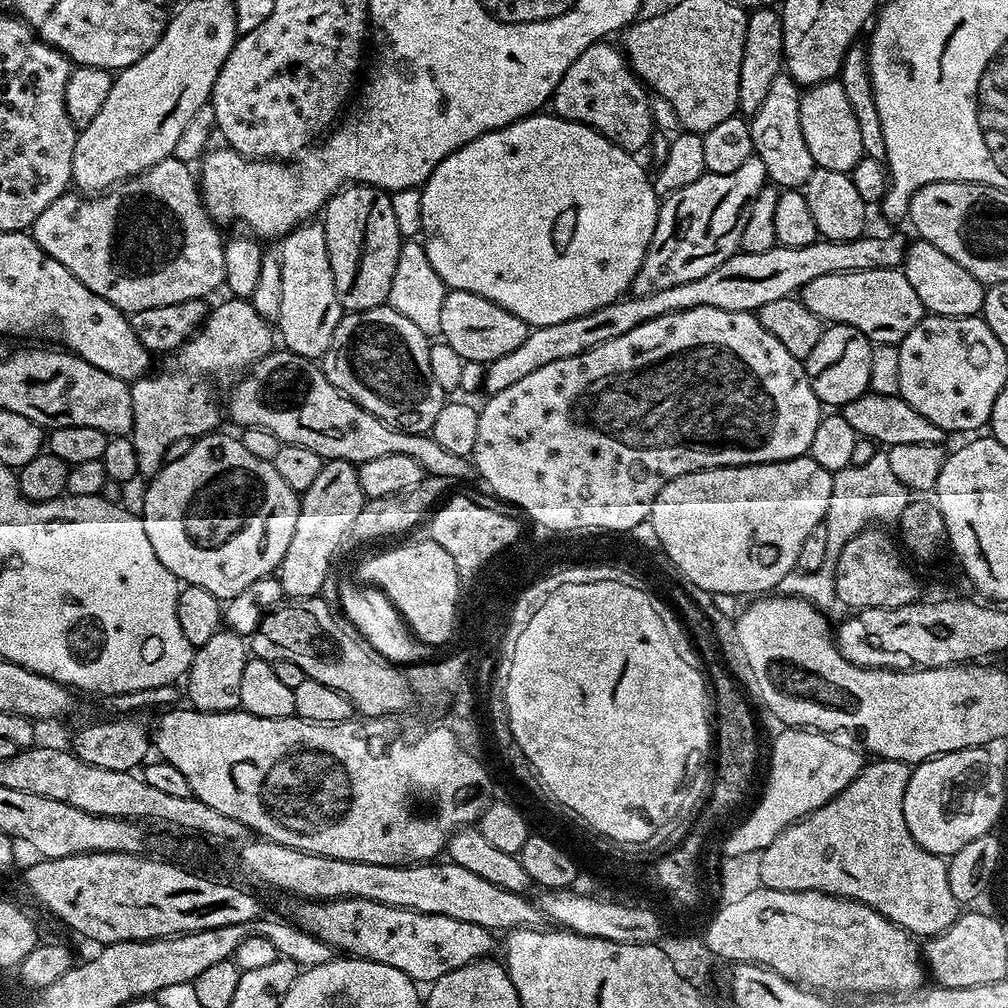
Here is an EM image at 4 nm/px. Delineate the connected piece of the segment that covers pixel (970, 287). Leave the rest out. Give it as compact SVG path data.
M917 239L916 244L909 243L904 253L902 271L910 286L914 286L914 294L922 298L922 306L934 316L974 316L984 307L985 285L970 274L954 258L946 258L938 246Z

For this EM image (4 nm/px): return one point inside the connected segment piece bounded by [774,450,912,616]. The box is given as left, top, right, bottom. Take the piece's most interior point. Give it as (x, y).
(862, 496)

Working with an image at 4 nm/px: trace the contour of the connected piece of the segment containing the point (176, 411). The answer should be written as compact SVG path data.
M227 298L217 308L213 307L204 322L200 331L192 336L181 348L167 357L168 368L161 372L153 371L151 374L141 376L138 380L131 381L132 405L134 406L134 422L130 439L134 446L134 454L138 454L138 470L140 476L151 478L160 473L166 461L164 455L172 443L178 442L178 438L191 436L199 438L205 434L212 434L217 431L222 420L222 404L216 401L216 392L212 389L212 383L216 376L228 376L231 372L243 374L252 365L259 362L263 356L273 351L272 336L274 340L274 328L269 321L254 310L254 306L244 298Z

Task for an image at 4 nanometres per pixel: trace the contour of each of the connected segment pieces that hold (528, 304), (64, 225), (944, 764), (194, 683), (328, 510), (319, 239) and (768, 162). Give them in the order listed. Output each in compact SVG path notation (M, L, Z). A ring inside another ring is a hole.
M533 114L524 116L520 119L520 128L515 128L512 124L512 136L504 136L504 160L496 160L496 184L432 184L432 186L422 186L422 190L432 192L432 200L422 200L422 216L432 216L432 244L448 244L448 256L456 256L456 264L472 264L472 272L504 272L504 280L488 280L488 299L492 296L504 296L504 308L510 310L510 314L523 316L529 326L539 326L542 324L553 324L554 322L567 322L570 318L578 318L582 314L590 314L607 304L613 304L614 301L621 299L631 289L634 278L642 266L642 258L650 246L652 237L652 227L656 225L656 212L654 207L657 205L658 197L653 181L644 173L644 168L639 164L637 157L631 152L621 152L620 148L606 139L598 130L594 130L585 124L572 124L566 118L555 114Z
M174 155L150 166L137 176L89 198L69 190L54 198L30 229L38 246L62 262L86 290L106 298L118 311L131 314L150 306L174 306L174 302L204 300L224 283L224 240L205 208L193 169Z
M987 747L963 748L923 760L912 768L912 777L902 802L902 814L914 842L930 850L930 854L951 858L968 842L991 833L999 822L1004 812L1004 776L988 752L991 751Z
M221 630L210 638L200 648L192 653L192 661L186 673L188 680L188 692L186 688L186 700L197 712L235 712L240 708L242 698L242 670L246 670L246 662L250 658L250 648L245 637L239 636L236 632Z
M349 460L327 461L315 482L300 496L294 538L290 538L286 558L282 558L278 569L280 585L289 601L309 600L323 593L324 583L330 579L332 555L339 550L344 536L346 540L351 533L354 518L358 518L366 499L356 470L357 465Z
M323 223L300 224L283 237L281 244L284 245L278 248L278 255L282 266L282 310L278 336L284 339L287 351L315 361L330 346L342 315L338 294L334 294L334 274L330 270Z
M781 74L774 78L770 91L762 106L751 117L752 150L754 155L762 158L762 166L766 166L769 181L781 190L800 190L816 169L814 158L810 158L810 149L806 147L806 138L802 138L802 122L800 121L801 85L791 76Z

